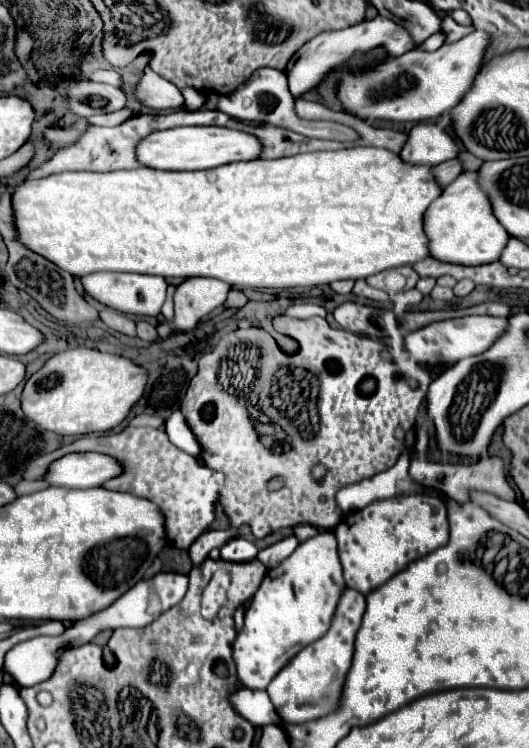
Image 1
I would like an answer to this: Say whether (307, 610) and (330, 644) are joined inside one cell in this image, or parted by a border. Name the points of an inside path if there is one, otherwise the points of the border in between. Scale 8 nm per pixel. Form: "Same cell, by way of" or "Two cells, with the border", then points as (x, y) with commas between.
Two cells, with the border (267, 690), (273, 677), (276, 677), (277, 673), (301, 649), (325, 636), (325, 633), (327, 633), (331, 626), (341, 593), (346, 587)

